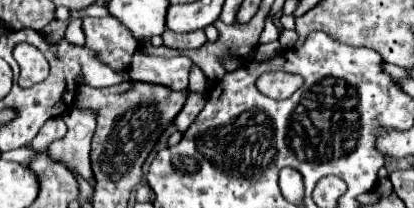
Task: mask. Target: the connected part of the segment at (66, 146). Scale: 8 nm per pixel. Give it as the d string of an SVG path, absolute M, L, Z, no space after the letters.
M73 105L69 107L69 111L65 111L65 121L69 121L69 131L63 139L55 141L53 147L49 147L49 155L93 183L93 173L89 165L89 143L95 133L97 113Z

